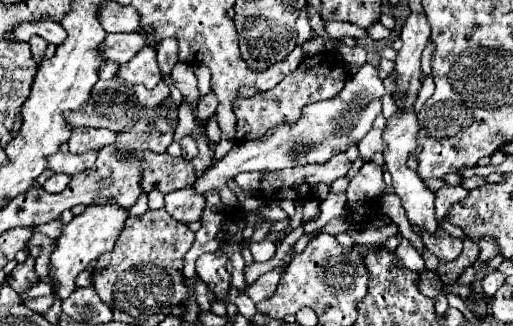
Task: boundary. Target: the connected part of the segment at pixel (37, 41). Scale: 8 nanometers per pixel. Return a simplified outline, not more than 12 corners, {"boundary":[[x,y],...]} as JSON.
{"boundary":[[41,36],[29,40],[33,58],[37,62],[45,56],[45,42]]}

